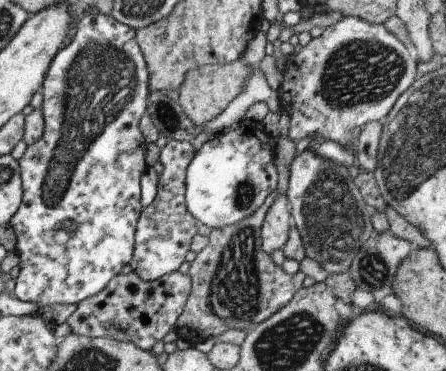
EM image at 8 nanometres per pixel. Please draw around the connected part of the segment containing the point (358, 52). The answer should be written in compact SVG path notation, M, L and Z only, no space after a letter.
M344 16L335 24L323 28L321 35L309 40L297 54L288 57L283 71L277 74L273 86L280 108L289 115L288 140L296 144L305 137L321 137L343 149L354 150L361 128L369 122L382 120L391 111L397 98L416 80L416 72L416 62L410 48L382 25Z

